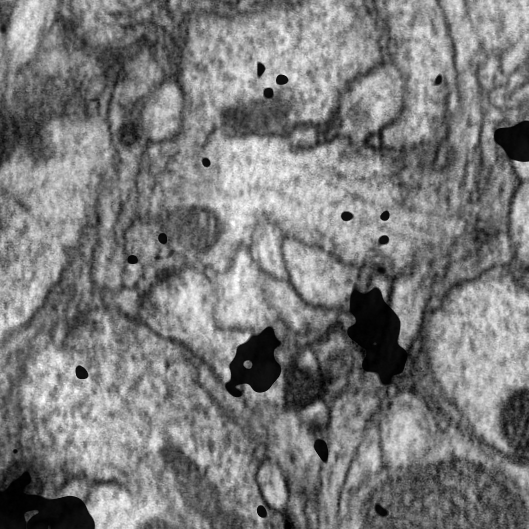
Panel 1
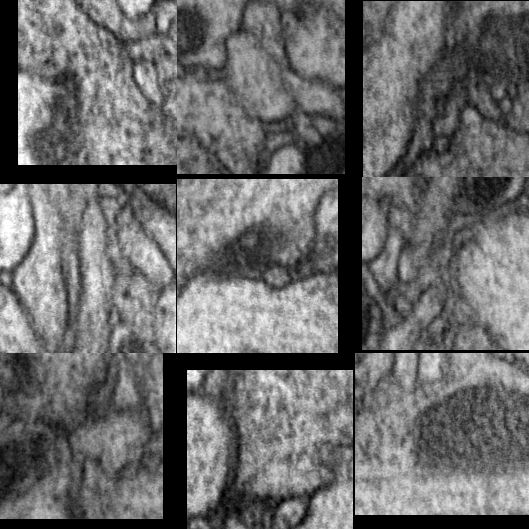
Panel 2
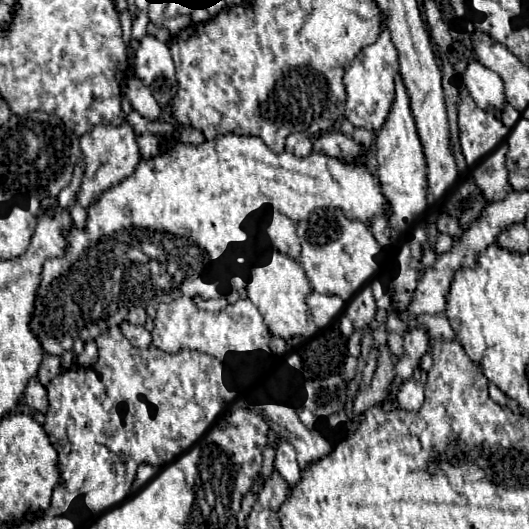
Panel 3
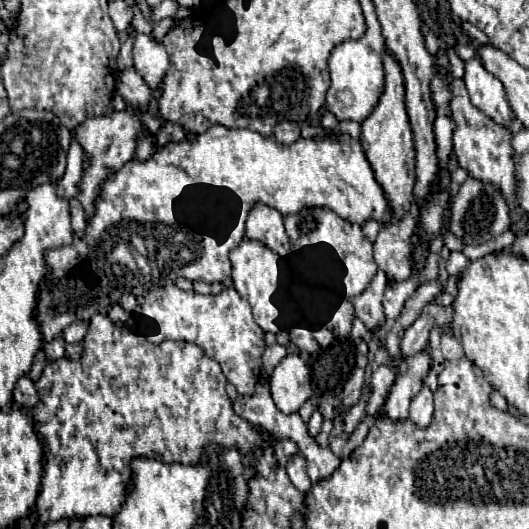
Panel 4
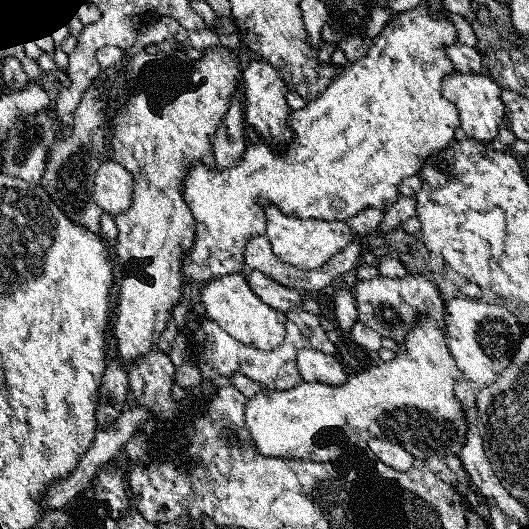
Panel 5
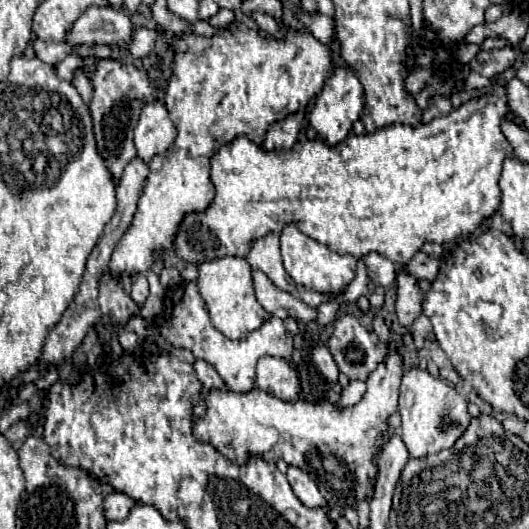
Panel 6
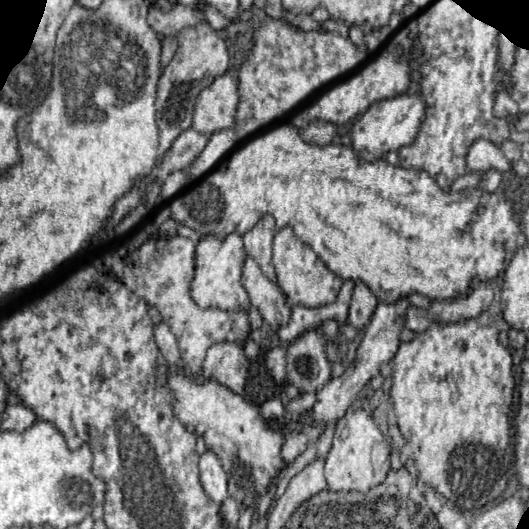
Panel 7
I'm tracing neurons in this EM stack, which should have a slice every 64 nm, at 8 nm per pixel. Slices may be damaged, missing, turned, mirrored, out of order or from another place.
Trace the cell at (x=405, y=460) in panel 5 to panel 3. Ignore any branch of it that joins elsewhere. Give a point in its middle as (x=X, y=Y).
(x=285, y=466)

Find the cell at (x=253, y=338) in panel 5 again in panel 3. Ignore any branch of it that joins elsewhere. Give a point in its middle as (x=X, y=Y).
(x=279, y=287)

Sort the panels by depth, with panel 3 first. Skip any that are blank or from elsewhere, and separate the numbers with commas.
3, 4, 2, 1, 7, 6, 5

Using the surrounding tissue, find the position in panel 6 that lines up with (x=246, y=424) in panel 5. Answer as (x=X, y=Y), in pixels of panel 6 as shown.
(x=183, y=403)

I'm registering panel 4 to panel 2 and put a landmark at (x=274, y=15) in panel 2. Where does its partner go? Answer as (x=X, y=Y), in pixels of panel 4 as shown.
(x=277, y=227)

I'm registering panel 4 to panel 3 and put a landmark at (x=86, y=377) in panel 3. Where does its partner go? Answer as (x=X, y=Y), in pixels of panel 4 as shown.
(x=78, y=368)

